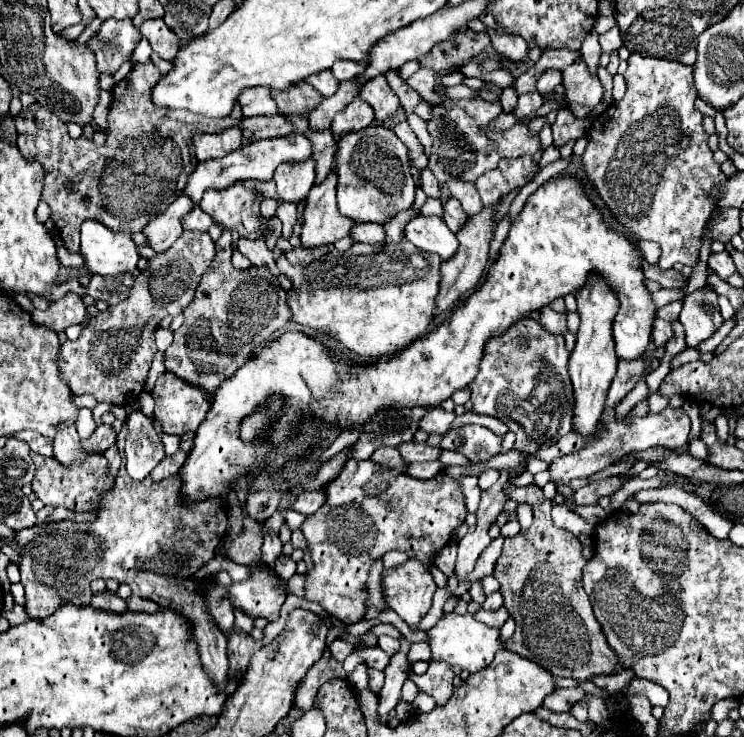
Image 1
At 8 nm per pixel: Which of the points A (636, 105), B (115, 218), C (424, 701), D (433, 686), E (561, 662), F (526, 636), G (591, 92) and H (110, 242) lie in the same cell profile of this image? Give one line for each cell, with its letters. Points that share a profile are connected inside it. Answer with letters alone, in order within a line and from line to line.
A
B
C
D
E F
G
H

